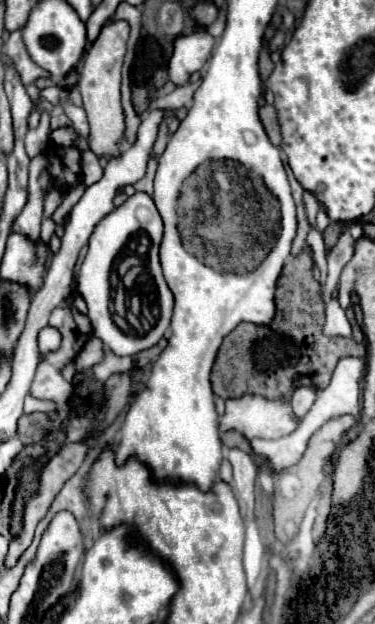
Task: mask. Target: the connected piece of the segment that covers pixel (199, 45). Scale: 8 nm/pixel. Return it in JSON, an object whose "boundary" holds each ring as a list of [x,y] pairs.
{"boundary":[[[193,32],[175,40],[173,56],[169,60],[169,80],[175,86],[185,86],[191,74],[199,72],[211,58],[215,38],[209,32]]]}

